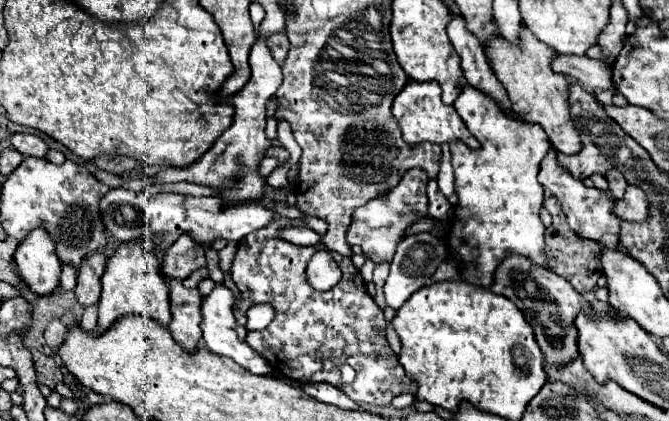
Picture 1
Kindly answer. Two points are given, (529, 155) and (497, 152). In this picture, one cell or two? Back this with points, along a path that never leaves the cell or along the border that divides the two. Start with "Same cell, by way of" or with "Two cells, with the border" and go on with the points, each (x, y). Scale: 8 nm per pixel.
Same cell, by way of (513, 153)

